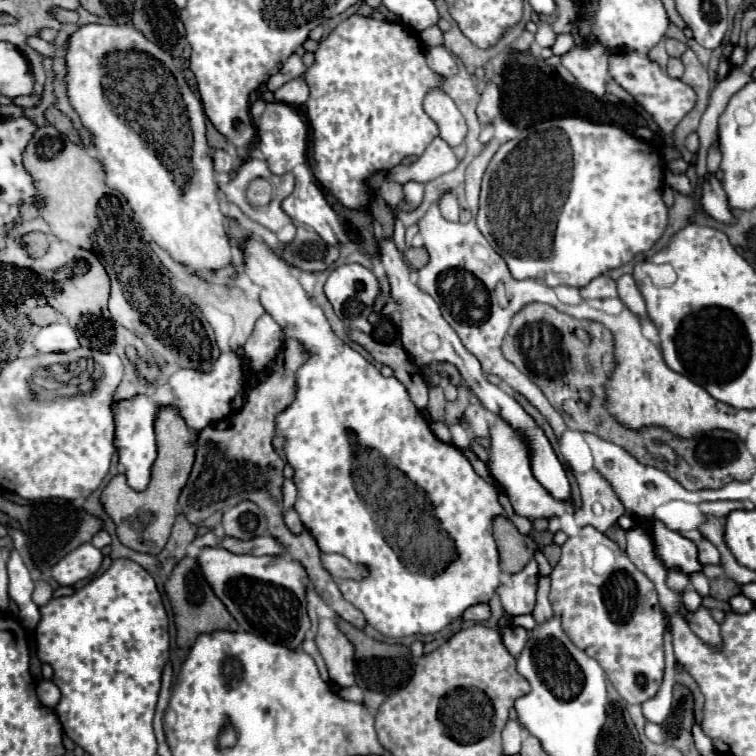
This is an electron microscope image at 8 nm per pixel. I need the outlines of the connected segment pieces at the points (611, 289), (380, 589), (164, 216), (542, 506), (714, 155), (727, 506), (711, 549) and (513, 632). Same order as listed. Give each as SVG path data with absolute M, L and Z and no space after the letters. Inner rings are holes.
M603 274L603 276L597 276L595 280L591 280L587 286L583 286L581 296L585 300L591 300L591 298L617 298L617 284L615 284L613 278Z
M253 234L247 236L247 240L243 242L243 250L241 250L241 252L243 252L245 272L247 272L249 278L261 288L261 294L259 294L259 296L261 296L261 304L265 306L265 310L275 318L277 324L281 324L281 328L283 328L283 332L285 332L287 338L297 338L297 340L301 340L301 344L311 352L311 358L309 358L309 360L303 364L303 368L299 368L299 372L297 372L297 398L295 398L295 404L291 404L291 408L287 408L287 412L281 412L281 414L277 416L277 434L285 438L285 458L287 458L287 462L295 468L295 478L293 478L293 480L295 480L295 484L297 484L297 488L299 488L299 496L297 496L297 502L295 502L295 510L299 512L299 516L301 516L303 524L309 528L309 532L315 536L319 548L321 548L323 552L327 552L327 554L331 554L331 552L343 554L343 556L347 556L351 562L365 564L365 566L371 568L371 574L369 574L367 578L363 578L363 580L345 580L345 582L339 586L339 590L343 592L345 600L349 600L351 604L355 604L355 606L363 612L367 624L371 624L375 630L379 630L381 634L391 636L391 638L403 638L403 636L413 636L413 634L435 634L435 632L443 630L449 622L453 622L455 618L459 618L465 608L475 606L475 604L481 604L481 602L489 602L491 596L495 594L495 588L499 586L499 574L501 574L499 564L495 564L493 518L495 518L495 516L503 516L505 510L503 510L503 506L501 506L501 502L499 502L497 490L495 490L485 478L481 478L481 476L473 470L471 462L467 460L467 456L465 456L459 448L455 448L453 444L445 444L445 442L441 442L441 440L435 438L435 434L431 432L427 420L425 420L425 418L421 416L421 412L413 406L413 402L409 400L409 394L407 394L405 386L403 386L395 376L391 376L391 378L381 376L381 372L379 372L373 364L369 364L359 352L355 352L349 344L341 342L341 340L333 334L333 330L331 330L331 326L329 326L323 310L303 292L301 284L299 284L299 280L297 280L295 270L293 270L285 260L281 260L263 240L257 240ZM351 440L355 440L361 448L377 450L383 458L391 460L391 464L393 464L395 468L399 468L415 486L419 486L419 488L425 492L425 500L427 500L429 506L431 506L431 514L439 520L439 528L441 528L441 530L453 540L453 544L455 544L455 558L453 558L439 574L433 574L433 576L431 576L431 574L425 574L425 572L411 572L411 570L405 566L405 562L401 560L401 556L387 544L387 540L383 538L383 534L375 528L375 524L373 524L373 520L371 520L371 514L367 512L367 506L365 506L363 498L357 496L355 490L353 490L353 482L351 482L351 458L353 458L353 448L351 448Z
M87 24L69 40L67 66L67 96L83 126L95 134L95 158L105 166L107 186L127 198L135 220L175 262L195 272L229 268L231 242L217 200L211 148L205 140L203 104L189 90L175 60L129 24Z
M497 420L495 426L491 426L491 450L489 450L491 462L489 462L489 470L493 474L493 478L507 490L507 496L515 508L517 514L535 520L535 518L553 518L553 516L561 516L563 512L573 512L573 500L567 502L559 502L555 500L533 476L531 466L529 466L529 452L527 446L523 444L523 438L519 436L519 432L515 432L513 428L507 426L505 420Z
M713 146L709 150L709 156L707 156L707 170L709 170L709 174L715 174L719 170L719 162L721 162L721 152L719 152L717 146Z
M703 502L699 508L709 516L727 516L733 510L753 510L755 506L751 502Z
M701 540L697 544L699 548L699 562L701 564L721 564L721 556L719 556L719 550L709 542L709 540Z
M503 626L501 628L501 640L503 640L503 644L505 644L505 648L509 650L511 656L521 654L521 650L527 642L527 636L529 636L529 632L521 626L519 628L515 628L515 626Z

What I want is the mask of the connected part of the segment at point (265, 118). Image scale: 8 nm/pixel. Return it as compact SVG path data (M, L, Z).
M271 102L267 104L265 112L255 120L257 126L257 146L261 148L271 172L285 174L291 172L295 166L307 162L307 124L293 106L285 102Z

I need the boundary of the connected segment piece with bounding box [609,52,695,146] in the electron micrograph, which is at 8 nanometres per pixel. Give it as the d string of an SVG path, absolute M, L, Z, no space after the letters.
M619 52L609 58L609 74L611 78L623 86L657 122L661 128L665 142L671 146L673 144L673 132L679 120L695 106L695 92L687 84L683 84L677 78L671 78L667 72L659 68L657 62L653 62L647 56L641 56L637 52Z

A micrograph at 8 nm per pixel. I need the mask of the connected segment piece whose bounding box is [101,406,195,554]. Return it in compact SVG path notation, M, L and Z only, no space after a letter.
M167 406L159 410L155 420L155 436L157 436L157 460L155 468L151 470L151 484L143 492L135 492L127 486L125 476L117 474L101 492L101 504L105 512L115 522L115 530L119 542L131 550L159 554L171 534L175 516L177 516L177 498L181 488L185 486L193 460L195 460L195 446L193 446L193 432L185 420L177 414L175 408Z

